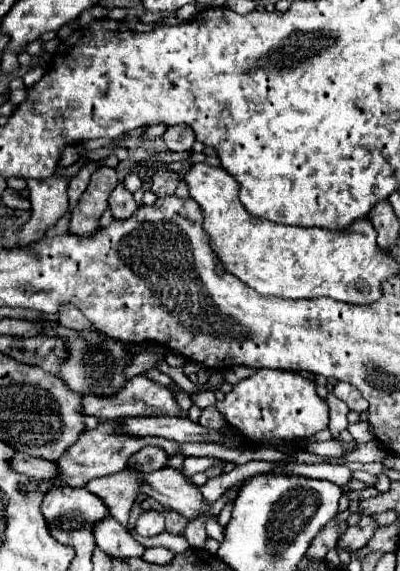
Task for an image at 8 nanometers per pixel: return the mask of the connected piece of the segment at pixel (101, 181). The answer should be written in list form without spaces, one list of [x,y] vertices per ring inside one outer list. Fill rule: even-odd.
[[[100,167],[92,173],[88,189],[82,193],[80,203],[72,211],[70,233],[92,237],[98,231],[98,219],[108,209],[108,195],[118,185],[116,171],[112,167]]]

